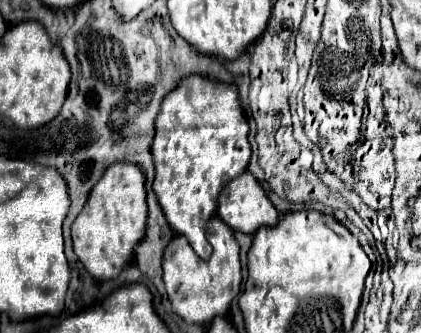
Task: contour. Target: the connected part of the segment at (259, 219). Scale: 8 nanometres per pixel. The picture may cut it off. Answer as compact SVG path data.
M250 172L240 174L222 190L218 216L232 230L250 236L262 226L276 224L280 218L274 204L270 204L262 186Z

